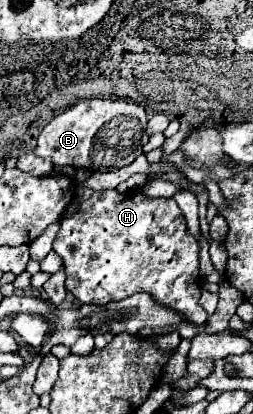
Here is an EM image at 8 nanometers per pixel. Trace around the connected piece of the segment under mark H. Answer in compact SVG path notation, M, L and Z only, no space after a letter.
M80 188L78 194L76 194L76 202L80 202L80 208L62 218L60 222L60 230L54 238L54 252L62 258L64 262L64 270L68 274L66 278L66 290L70 294L74 294L74 298L80 302L80 304L96 304L96 306L104 306L108 302L118 302L118 300L124 300L136 292L148 292L160 306L170 306L170 310L178 310L178 314L190 318L192 324L204 324L208 320L208 314L204 312L204 308L200 306L200 270L198 270L198 240L188 234L188 228L184 228L184 218L178 210L178 204L172 200L172 198L148 198L148 196L140 196L140 192L118 192L118 190L102 190L102 192L92 192L90 188Z

